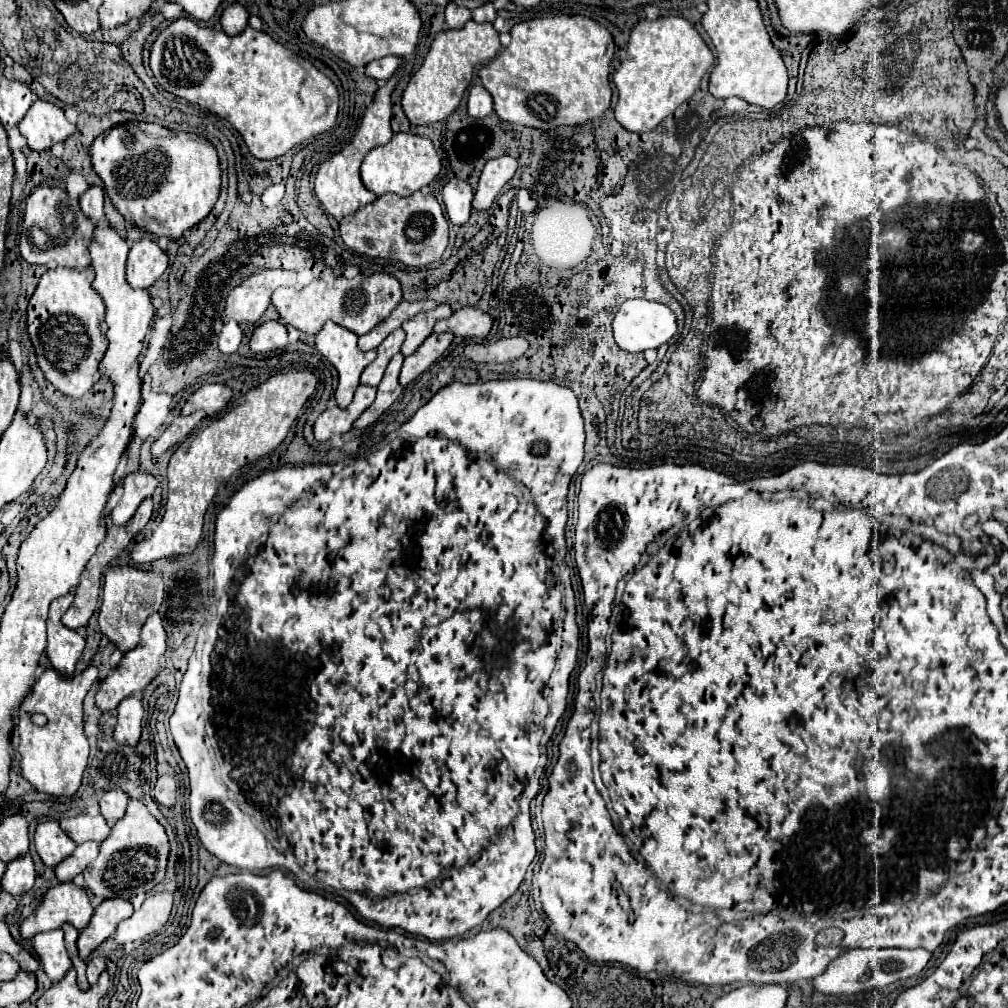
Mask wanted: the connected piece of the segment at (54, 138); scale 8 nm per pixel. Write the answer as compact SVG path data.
M36 100L30 106L18 128L28 140L28 146L38 152L64 142L72 132L76 132L76 126L66 120L64 110L44 100Z

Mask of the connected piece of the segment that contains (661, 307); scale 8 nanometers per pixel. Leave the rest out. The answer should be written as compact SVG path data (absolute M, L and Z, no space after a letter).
M632 298L626 300L614 318L614 340L626 352L644 352L648 348L660 348L662 344L670 342L678 330L676 314L670 306L662 302L652 302L646 298Z

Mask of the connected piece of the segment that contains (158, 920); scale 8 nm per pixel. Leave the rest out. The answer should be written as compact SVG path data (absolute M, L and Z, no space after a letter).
M170 892L152 894L150 898L144 900L144 904L128 920L122 920L118 924L114 940L120 946L124 946L124 944L132 944L136 940L142 940L148 934L158 932L168 922L170 910L172 910Z

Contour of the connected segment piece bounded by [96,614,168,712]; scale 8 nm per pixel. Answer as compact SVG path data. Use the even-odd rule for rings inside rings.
M152 614L152 616L146 620L146 624L142 626L140 644L138 644L134 650L126 652L124 658L120 660L118 668L114 670L114 674L108 676L108 678L102 682L102 686L100 686L98 694L96 694L96 706L98 706L102 712L110 712L110 710L114 710L124 698L132 696L134 692L142 692L142 690L164 670L164 652L166 652L166 646L168 646L168 644L166 644L166 638L168 638L168 636L166 636L166 630L164 630L164 626L162 626L160 616L158 616L158 614Z

